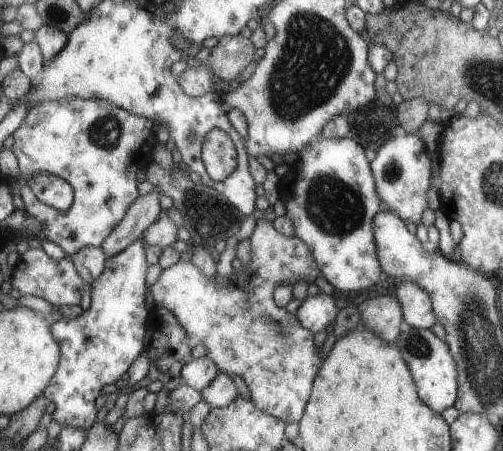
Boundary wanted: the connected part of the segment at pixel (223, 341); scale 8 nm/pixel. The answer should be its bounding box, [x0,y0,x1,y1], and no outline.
[150,218,321,423]

